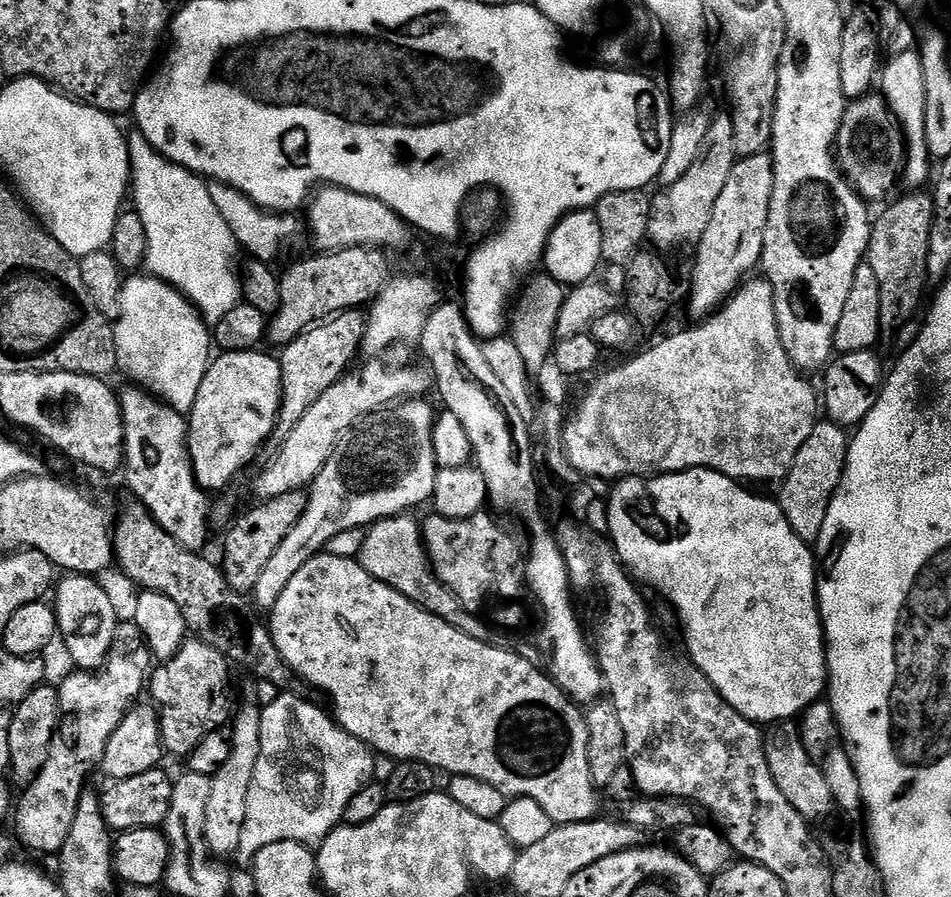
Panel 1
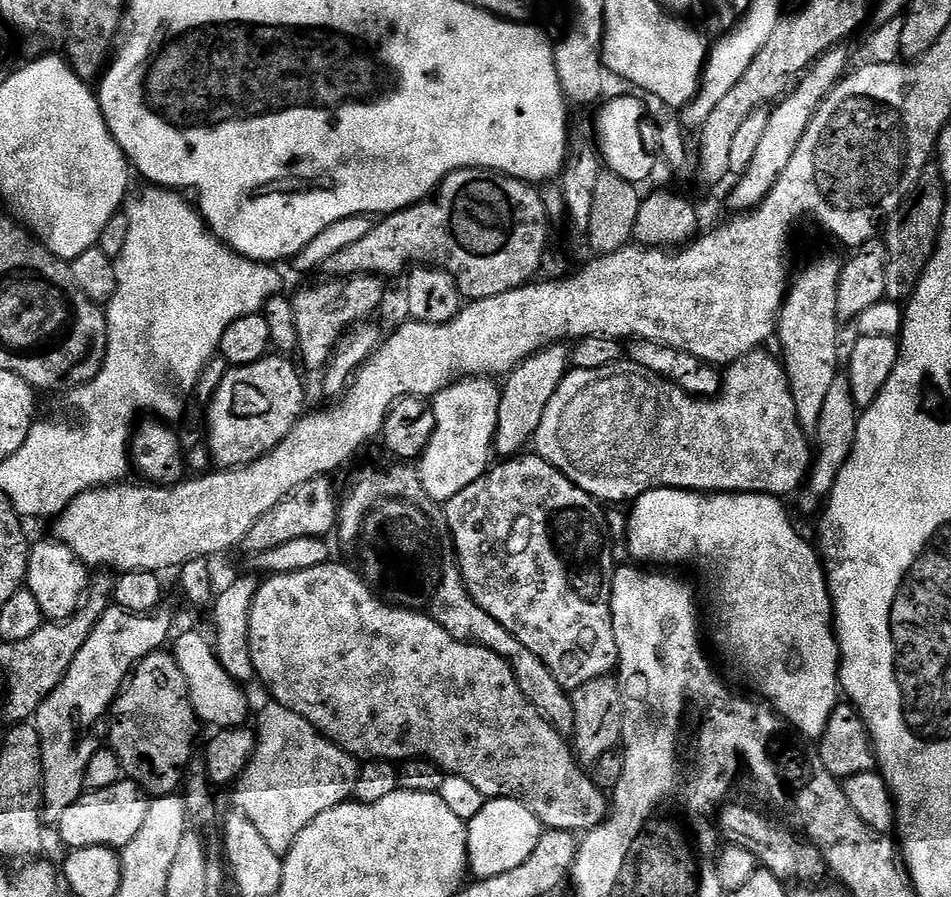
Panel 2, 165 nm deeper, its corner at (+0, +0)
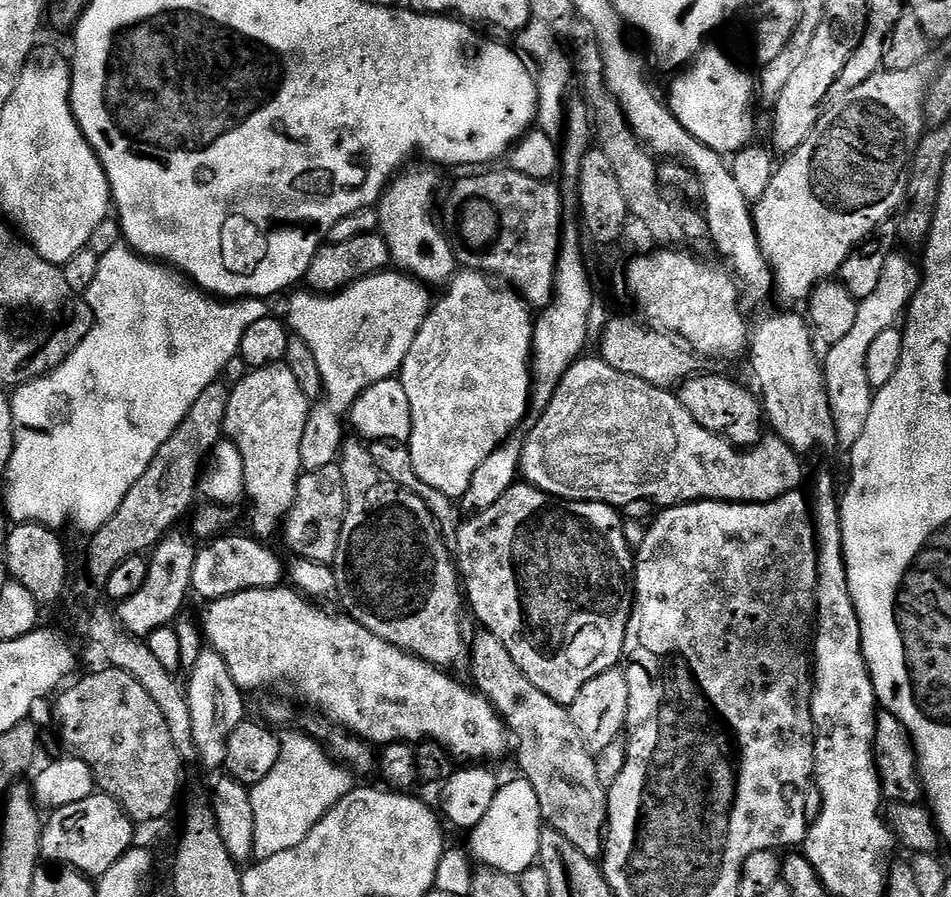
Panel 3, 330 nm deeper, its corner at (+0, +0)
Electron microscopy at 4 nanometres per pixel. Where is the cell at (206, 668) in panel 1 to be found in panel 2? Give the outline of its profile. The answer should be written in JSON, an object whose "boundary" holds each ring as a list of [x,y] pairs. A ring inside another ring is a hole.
{"boundary":[[[157,650],[138,661],[122,690],[117,692],[110,709],[106,740],[118,758],[121,773],[155,798],[168,796],[181,787],[186,769],[194,760],[196,728],[196,711],[175,655]]]}

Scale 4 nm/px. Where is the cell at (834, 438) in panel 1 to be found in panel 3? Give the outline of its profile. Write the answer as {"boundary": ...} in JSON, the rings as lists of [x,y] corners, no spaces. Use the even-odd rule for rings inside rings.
{"boundary":[[[900,250],[893,251],[874,294],[859,301],[858,319],[854,322],[853,328],[842,337],[842,342],[833,344],[827,349],[828,357],[823,357],[824,391],[828,394],[830,414],[834,418],[836,438],[841,449],[843,447],[844,450],[852,449],[858,438],[862,438],[866,422],[870,422],[874,395],[870,378],[866,378],[866,354],[870,351],[870,345],[878,338],[878,334],[882,334],[882,330],[897,327],[898,321],[907,313],[908,305],[920,288],[921,279],[922,272],[917,261],[915,264],[910,257],[903,256]]]}

